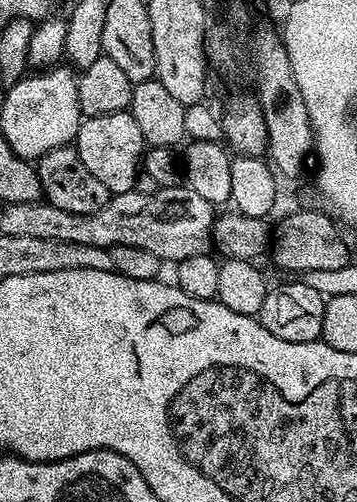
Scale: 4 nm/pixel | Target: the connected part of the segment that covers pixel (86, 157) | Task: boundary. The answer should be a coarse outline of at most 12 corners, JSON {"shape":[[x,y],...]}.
{"shape":[[128,111],[82,118],[75,146],[110,196],[138,186],[147,144]]}

